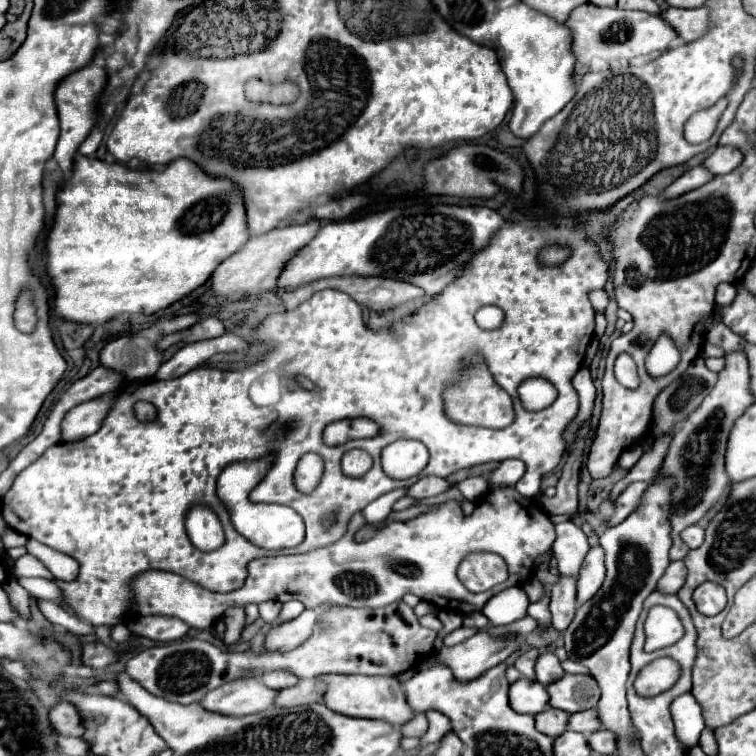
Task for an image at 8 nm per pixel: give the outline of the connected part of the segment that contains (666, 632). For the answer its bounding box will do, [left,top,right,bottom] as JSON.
[645,606,683,650]

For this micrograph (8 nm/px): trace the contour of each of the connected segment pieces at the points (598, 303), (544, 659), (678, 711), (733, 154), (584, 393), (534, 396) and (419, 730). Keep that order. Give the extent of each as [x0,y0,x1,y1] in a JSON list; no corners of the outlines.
[[589,290,609,312],[535,652,565,686],[671,694,705,748],[703,146,743,176],[565,368,595,448],[519,378,555,410],[401,714,427,738]]

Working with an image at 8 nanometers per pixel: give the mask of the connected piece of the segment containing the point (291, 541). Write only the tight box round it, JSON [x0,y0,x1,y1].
[217,460,305,550]

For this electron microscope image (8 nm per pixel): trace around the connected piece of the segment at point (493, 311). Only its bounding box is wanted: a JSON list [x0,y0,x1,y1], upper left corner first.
[475,306,505,330]

